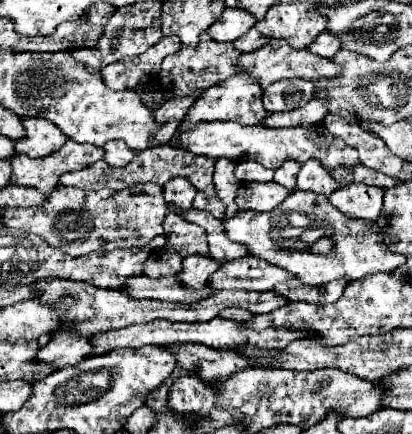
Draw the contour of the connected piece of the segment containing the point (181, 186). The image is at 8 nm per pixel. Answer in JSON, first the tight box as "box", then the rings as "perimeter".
{"box":[163,177,197,209],"perimeter":[[[175,177],[163,185],[163,193],[165,193],[165,203],[171,203],[179,209],[189,209],[197,195],[197,189],[191,187],[189,179]]]}

